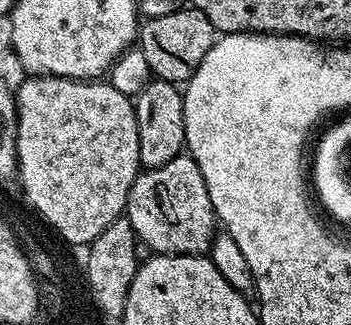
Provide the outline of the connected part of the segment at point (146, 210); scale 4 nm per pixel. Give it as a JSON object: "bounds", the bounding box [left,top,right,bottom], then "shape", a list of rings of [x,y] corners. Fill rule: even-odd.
{"bounds":[124,153,216,255],"shape":[[[189,153],[177,155],[175,159],[168,161],[168,165],[151,167],[139,173],[128,193],[124,217],[132,225],[139,240],[145,246],[147,243],[151,252],[160,255],[206,255],[216,234],[212,197],[208,197],[208,185],[204,185],[204,177]]]}

